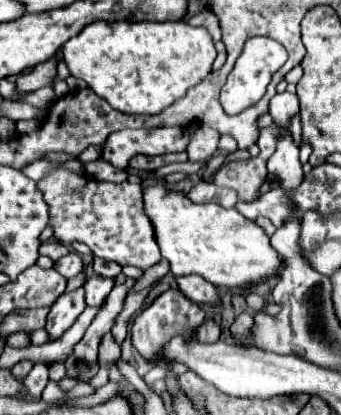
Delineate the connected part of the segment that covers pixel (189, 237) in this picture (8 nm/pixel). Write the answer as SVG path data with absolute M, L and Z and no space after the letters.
M163 182L143 188L143 202L145 202L145 216L153 222L153 230L155 230L155 238L161 248L161 254L171 264L171 272L175 276L199 274L205 280L213 282L215 286L235 288L249 282L257 282L259 278L273 274L281 264L281 256L273 250L269 236L255 222L243 218L235 208L227 210L219 204L189 202L189 198L185 198L185 192L171 190Z

